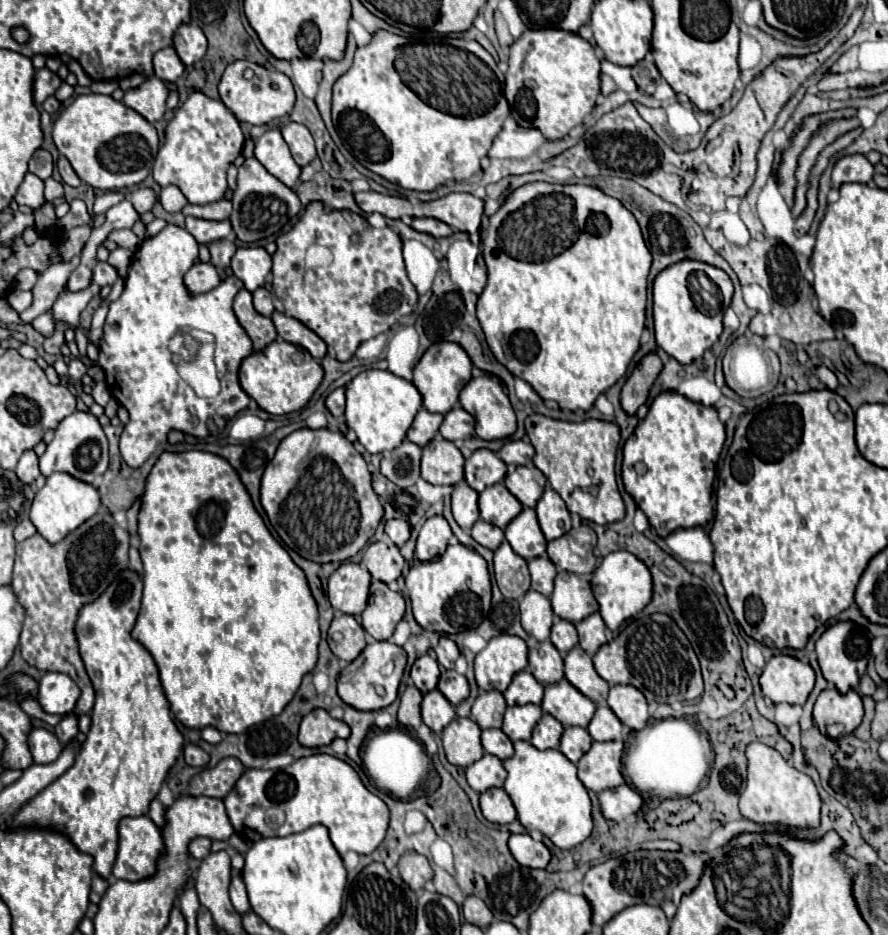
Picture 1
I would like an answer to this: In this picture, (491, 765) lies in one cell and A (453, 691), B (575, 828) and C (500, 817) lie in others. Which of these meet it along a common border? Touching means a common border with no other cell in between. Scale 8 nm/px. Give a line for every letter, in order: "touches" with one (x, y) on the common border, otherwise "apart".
A: apart
B: touches (506, 773)
C: touches (489, 788)

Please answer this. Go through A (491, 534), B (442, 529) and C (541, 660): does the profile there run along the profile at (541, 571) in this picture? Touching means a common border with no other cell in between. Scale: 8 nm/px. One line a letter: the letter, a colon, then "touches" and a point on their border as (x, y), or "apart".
A: apart
B: apart
C: apart

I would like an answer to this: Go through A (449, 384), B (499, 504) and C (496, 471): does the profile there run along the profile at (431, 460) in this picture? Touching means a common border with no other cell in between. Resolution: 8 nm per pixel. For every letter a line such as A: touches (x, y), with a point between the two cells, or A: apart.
A: apart
B: apart
C: touches (463, 470)

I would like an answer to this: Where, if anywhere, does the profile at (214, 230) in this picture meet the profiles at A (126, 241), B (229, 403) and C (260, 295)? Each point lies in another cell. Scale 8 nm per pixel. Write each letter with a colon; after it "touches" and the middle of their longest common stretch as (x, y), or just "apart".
A: apart
B: touches (191, 235)
C: apart

